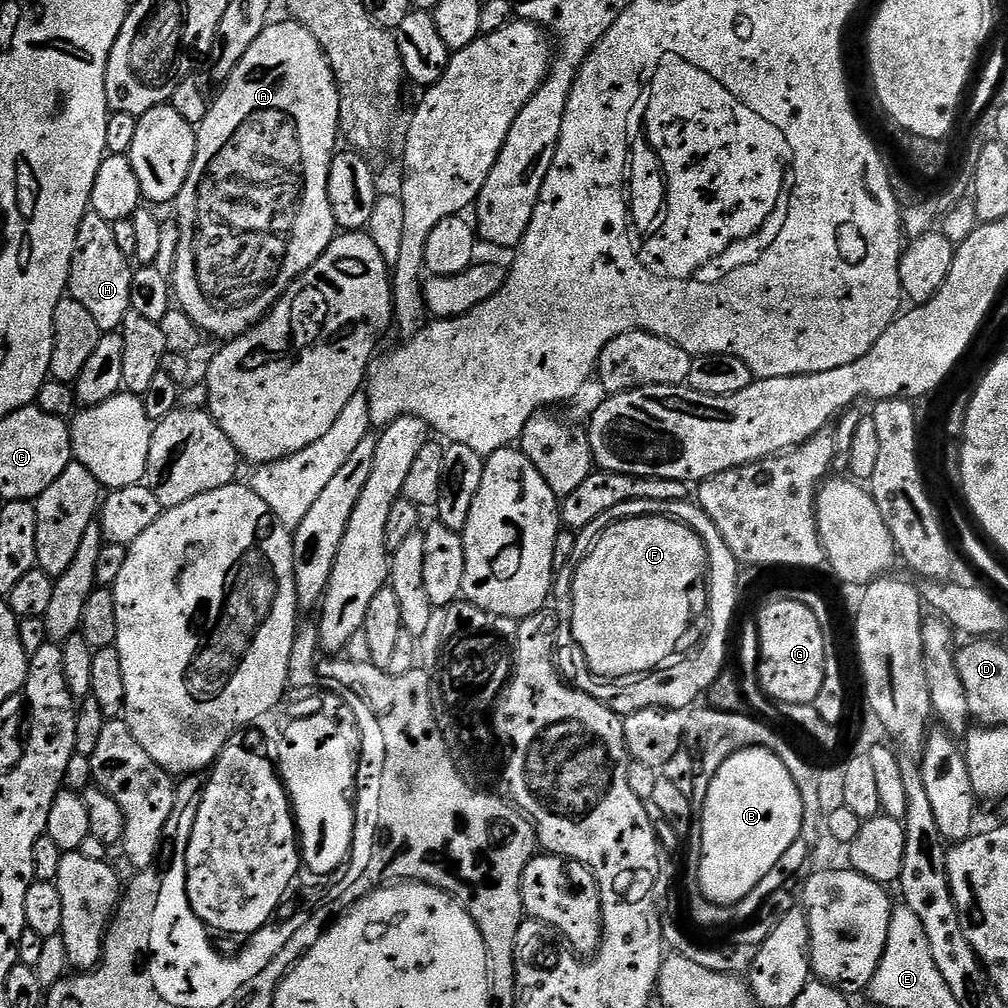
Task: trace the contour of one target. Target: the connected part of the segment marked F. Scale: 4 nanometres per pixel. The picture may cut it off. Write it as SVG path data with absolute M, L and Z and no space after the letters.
M635 516L629 520L620 520L617 524L612 524L602 535L596 539L596 544L586 554L586 558L580 561L577 572L573 578L572 588L572 636L574 644L580 648L583 656L583 663L587 665L589 673L593 677L605 676L605 681L620 682L625 678L639 678L647 673L652 673L661 666L667 665L673 659L676 647L684 640L684 635L688 632L688 627L692 624L692 591L696 588L696 583L703 581L706 576L706 565L708 562L708 551L704 548L704 543L685 524L680 524L676 520L669 520L667 516Z

